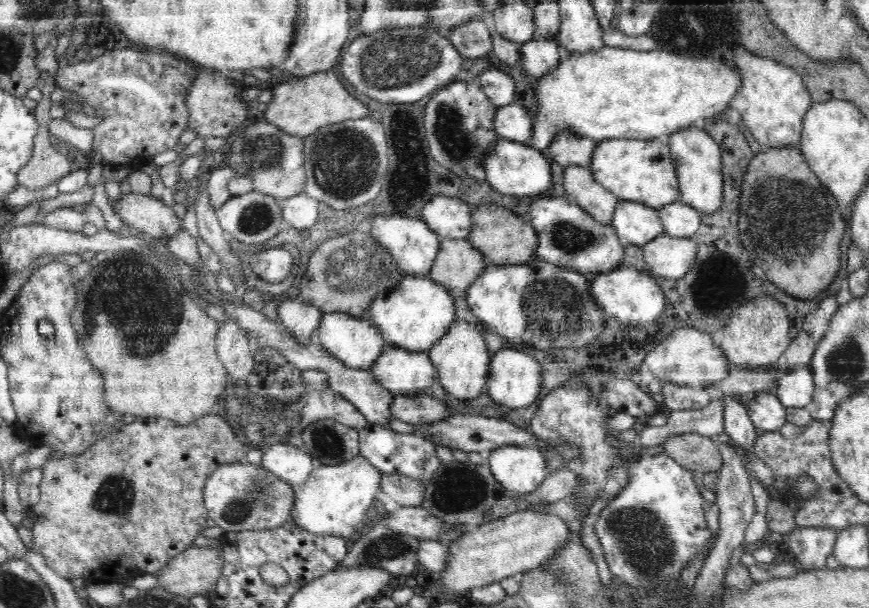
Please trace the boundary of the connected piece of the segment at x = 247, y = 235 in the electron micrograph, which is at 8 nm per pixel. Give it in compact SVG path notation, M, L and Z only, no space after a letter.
M256 191L238 197L231 196L222 208L216 210L216 217L229 238L236 238L244 244L260 245L268 242L286 227L281 215L280 201Z

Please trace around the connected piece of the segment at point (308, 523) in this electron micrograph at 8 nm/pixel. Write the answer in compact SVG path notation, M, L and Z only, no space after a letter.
M360 454L334 466L321 465L313 470L297 490L290 522L310 534L329 534L344 538L352 536L356 526L363 522L369 506L377 500L376 494L381 490L381 474Z

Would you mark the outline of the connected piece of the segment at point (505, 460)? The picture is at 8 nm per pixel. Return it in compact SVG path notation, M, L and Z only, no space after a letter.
M504 445L486 454L492 476L506 490L528 494L552 472L540 448Z

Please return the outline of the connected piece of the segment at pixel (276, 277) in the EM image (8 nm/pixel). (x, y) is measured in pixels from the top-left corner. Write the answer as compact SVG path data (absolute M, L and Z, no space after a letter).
M279 246L265 251L262 249L259 263L255 269L251 268L251 271L259 276L260 282L280 283L286 280L294 264L290 249L291 247L280 248Z

